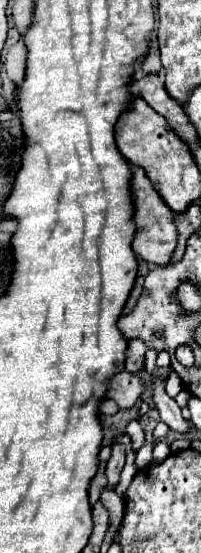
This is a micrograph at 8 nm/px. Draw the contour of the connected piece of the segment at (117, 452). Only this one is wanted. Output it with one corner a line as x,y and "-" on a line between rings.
113,444
113,452
111,452
111,458
107,462
107,468
105,468
105,476
107,476
107,488
115,490
117,482
119,482
119,474
125,466
125,450
123,446
119,444

